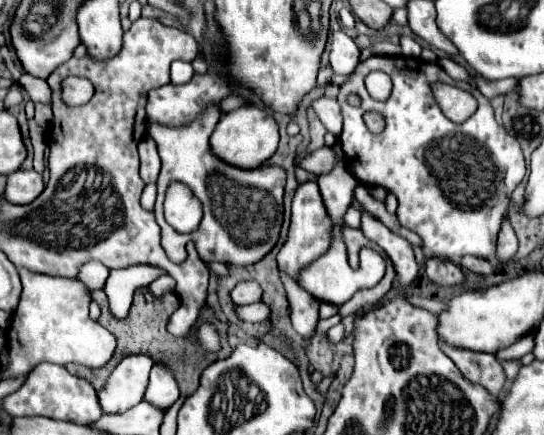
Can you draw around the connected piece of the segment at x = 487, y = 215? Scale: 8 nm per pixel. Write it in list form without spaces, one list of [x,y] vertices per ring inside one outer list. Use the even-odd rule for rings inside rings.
[[[371,57],[369,61],[363,61],[357,65],[357,69],[351,73],[351,81],[341,85],[339,91],[339,105],[343,111],[343,133],[339,137],[345,159],[349,169],[355,173],[355,177],[363,185],[375,185],[375,187],[385,187],[387,191],[395,193],[399,199],[397,207],[397,217],[399,223],[423,239],[423,251],[431,257],[439,259],[449,259],[459,265],[463,255],[475,255],[481,259],[489,259],[493,265],[497,265],[495,257],[495,245],[497,245],[497,235],[499,235],[499,225],[503,223],[503,217],[507,217],[507,209],[511,203],[511,193],[513,189],[523,181],[525,177],[525,161],[519,143],[515,137],[511,137],[493,117],[493,107],[489,99],[485,99],[477,89],[473,89],[467,83],[453,81],[439,65],[429,65],[425,61],[415,61],[407,57]],[[371,71],[383,71],[391,77],[393,81],[393,91],[387,101],[375,101],[367,89],[365,89],[365,77]],[[433,83],[447,83],[453,87],[459,87],[467,93],[471,93],[477,99],[477,111],[461,125],[449,121],[443,113],[441,107],[437,105],[431,85]],[[355,93],[361,97],[361,105],[353,107],[349,105],[347,97]],[[367,111],[377,111],[387,119],[387,131],[381,135],[373,135],[367,131],[363,123],[363,113]]]

